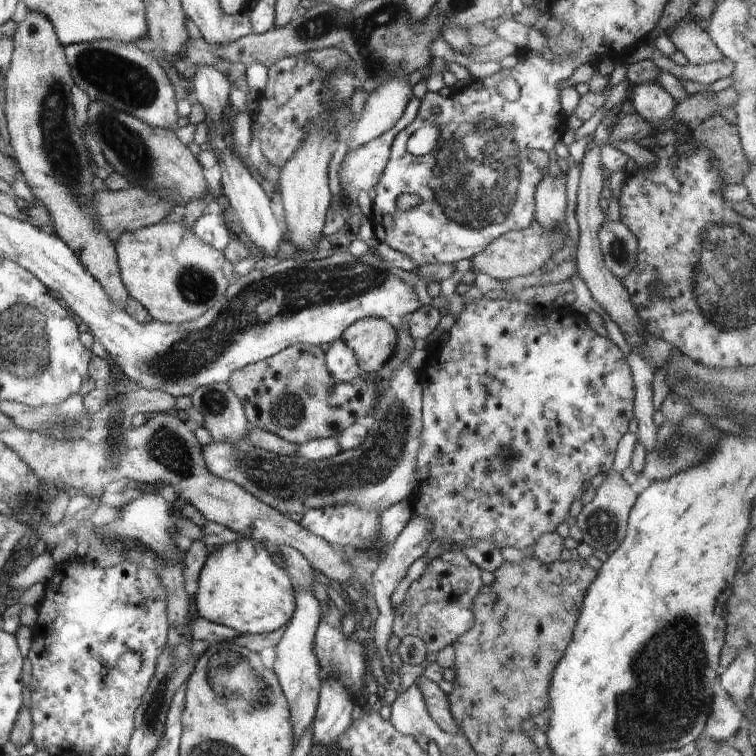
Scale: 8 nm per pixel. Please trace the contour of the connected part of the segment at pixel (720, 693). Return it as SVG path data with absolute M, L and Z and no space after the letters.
M716 685L712 712L702 736L712 742L732 742L732 738L742 728L742 720L744 719L740 707L720 686Z

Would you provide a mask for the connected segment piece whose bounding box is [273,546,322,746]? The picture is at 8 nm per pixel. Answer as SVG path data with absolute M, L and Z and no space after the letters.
M278 546L276 550L282 553L286 560L285 572L289 576L295 594L295 612L288 628L284 631L282 640L275 647L276 658L274 670L278 683L286 700L290 702L290 714L292 714L292 728L294 728L294 746L304 736L308 726L312 724L317 712L320 691L320 664L314 654L314 636L318 630L318 624L322 620L322 606L316 600L312 592L312 584L315 577L319 577L310 562L297 552L292 546Z

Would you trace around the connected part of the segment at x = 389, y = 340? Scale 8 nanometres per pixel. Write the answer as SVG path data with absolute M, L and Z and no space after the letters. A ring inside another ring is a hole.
M362 318L348 326L342 342L356 354L364 375L376 373L390 358L398 340L396 330L382 318Z

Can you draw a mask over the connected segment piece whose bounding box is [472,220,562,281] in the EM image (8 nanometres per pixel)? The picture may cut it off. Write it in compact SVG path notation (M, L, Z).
M536 220L525 230L511 231L496 238L480 254L472 258L472 270L475 274L485 274L498 281L505 281L515 277L528 278L533 273L538 274L542 266L552 258L562 246L561 241L552 245L549 234Z

